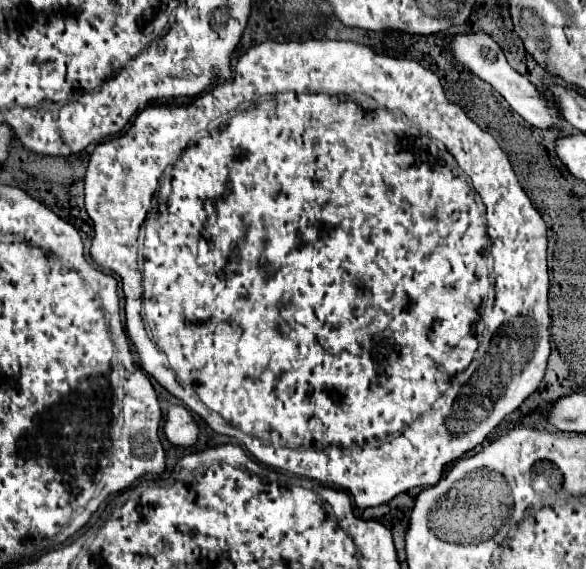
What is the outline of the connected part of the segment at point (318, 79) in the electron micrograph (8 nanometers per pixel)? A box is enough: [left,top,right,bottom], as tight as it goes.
[83,40,551,508]

